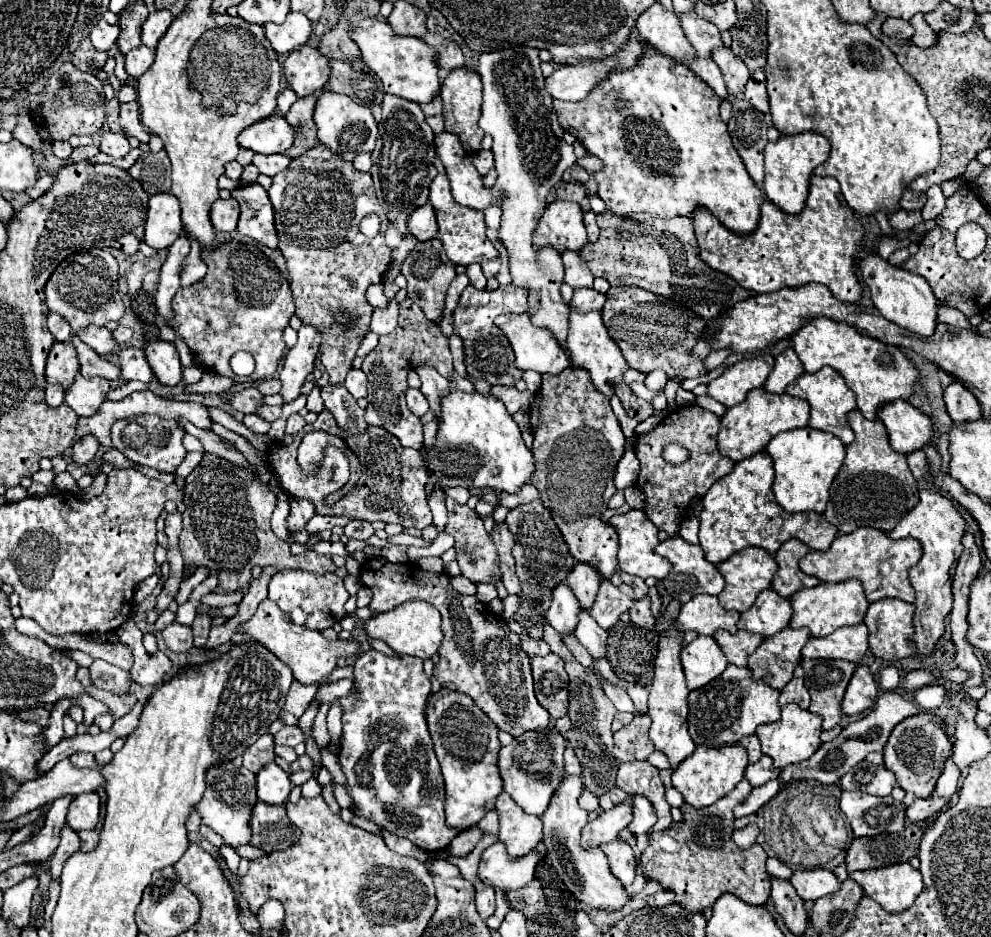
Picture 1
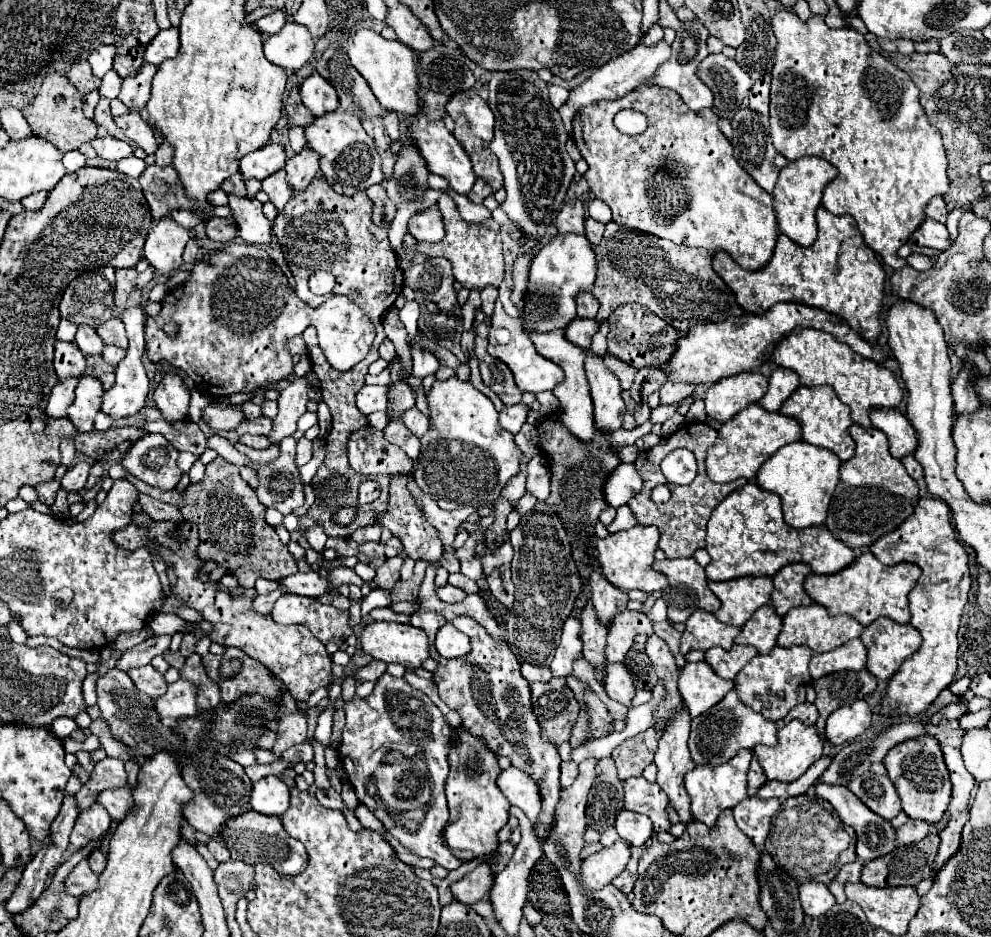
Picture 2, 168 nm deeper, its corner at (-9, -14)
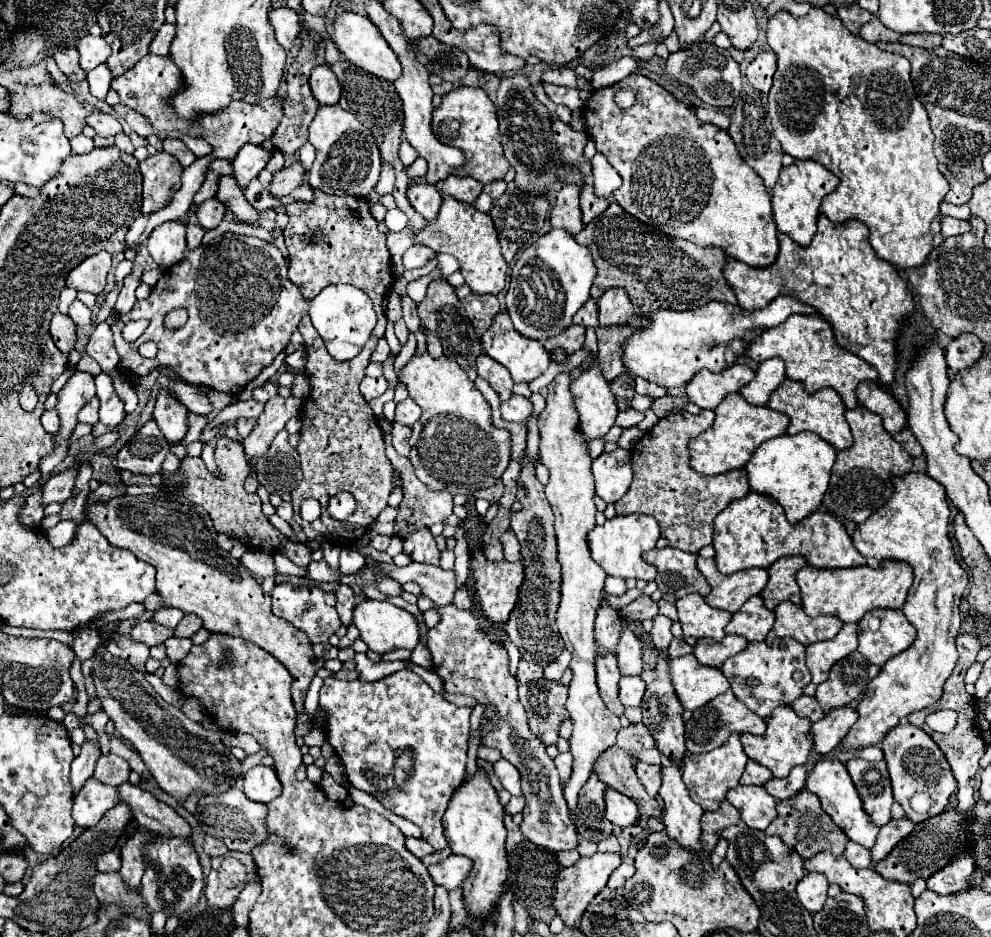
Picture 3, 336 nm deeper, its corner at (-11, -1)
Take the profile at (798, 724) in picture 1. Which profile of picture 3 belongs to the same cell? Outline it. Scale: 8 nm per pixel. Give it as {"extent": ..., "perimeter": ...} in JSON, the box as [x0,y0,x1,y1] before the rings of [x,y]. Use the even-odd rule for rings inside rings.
{"extent":[741,707,811,777],"perimeter":[[[777,707],[771,717],[767,719],[767,731],[763,735],[751,735],[751,733],[743,733],[741,735],[741,743],[743,749],[747,753],[749,759],[753,759],[755,763],[767,767],[773,777],[787,777],[789,771],[797,765],[803,765],[809,757],[811,751],[811,739],[809,739],[809,729],[811,723],[805,717],[799,717],[791,707]]]}

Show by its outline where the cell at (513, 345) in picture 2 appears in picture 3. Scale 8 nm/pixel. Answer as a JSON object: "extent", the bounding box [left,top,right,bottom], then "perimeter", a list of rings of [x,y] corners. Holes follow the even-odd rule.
{"extent":[483,313,551,383],"perimeter":[[[499,313],[493,321],[493,325],[483,333],[483,351],[495,359],[497,363],[501,363],[503,367],[509,369],[511,373],[511,379],[515,383],[529,383],[533,381],[535,377],[539,377],[551,363],[551,357],[549,353],[543,349],[543,345],[539,341],[533,341],[533,339],[527,339],[527,337],[521,337],[515,329],[513,329],[513,323],[509,319],[507,313]]]}

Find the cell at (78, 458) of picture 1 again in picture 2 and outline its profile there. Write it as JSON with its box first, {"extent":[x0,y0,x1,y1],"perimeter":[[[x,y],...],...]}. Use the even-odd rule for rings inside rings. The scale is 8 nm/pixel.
{"extent":[61,462,91,492],"perimeter":[[[77,462],[73,468],[69,468],[61,480],[61,486],[67,490],[67,492],[79,492],[85,482],[87,482],[87,476],[89,476],[89,470],[91,470],[91,464],[89,462]]]}

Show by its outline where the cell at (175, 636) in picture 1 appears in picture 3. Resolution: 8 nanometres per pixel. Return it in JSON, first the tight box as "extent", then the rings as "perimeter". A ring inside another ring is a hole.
{"extent":[175,615,203,637],"perimeter":[[[185,615],[183,619],[181,619],[181,623],[175,627],[175,635],[177,637],[193,637],[199,629],[203,627],[203,621],[197,617],[197,615]]]}

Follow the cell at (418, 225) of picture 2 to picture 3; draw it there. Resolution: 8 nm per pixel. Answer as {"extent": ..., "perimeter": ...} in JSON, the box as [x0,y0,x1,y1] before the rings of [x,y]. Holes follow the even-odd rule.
{"extent":[407,183,441,221],"perimeter":[[[413,183],[407,189],[407,197],[413,205],[413,209],[423,215],[427,221],[433,221],[441,207],[441,195],[437,193],[435,185],[429,183]]]}

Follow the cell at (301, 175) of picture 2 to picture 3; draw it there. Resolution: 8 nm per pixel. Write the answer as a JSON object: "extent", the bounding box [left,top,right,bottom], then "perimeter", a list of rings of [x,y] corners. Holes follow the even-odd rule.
{"extent":[269,163,305,197],"perimeter":[[[295,163],[291,165],[289,169],[283,169],[283,171],[277,171],[271,179],[271,185],[269,185],[269,193],[273,197],[283,197],[283,195],[289,195],[295,187],[299,187],[303,183],[303,177],[305,177],[305,171],[301,167],[301,163]]]}

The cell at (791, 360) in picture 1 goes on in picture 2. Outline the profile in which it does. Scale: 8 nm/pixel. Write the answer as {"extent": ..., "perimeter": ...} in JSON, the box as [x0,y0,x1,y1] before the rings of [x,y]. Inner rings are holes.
{"extent":[759,368,799,412],"perimeter":[[[777,368],[771,378],[769,378],[769,390],[767,394],[759,400],[759,404],[769,410],[769,412],[777,412],[779,406],[799,388],[799,374],[795,374],[795,370],[789,368]]]}

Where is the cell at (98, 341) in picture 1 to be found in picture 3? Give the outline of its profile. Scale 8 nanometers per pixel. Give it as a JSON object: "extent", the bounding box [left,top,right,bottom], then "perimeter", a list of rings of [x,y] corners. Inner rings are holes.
{"extent":[69,299,91,327],"perimeter":[[[75,299],[69,307],[69,317],[75,321],[75,325],[83,327],[83,325],[91,325],[91,309],[87,305],[83,305],[79,299]]]}

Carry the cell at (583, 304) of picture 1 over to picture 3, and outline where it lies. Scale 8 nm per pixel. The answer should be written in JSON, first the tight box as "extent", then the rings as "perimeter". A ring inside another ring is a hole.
{"extent":[543,325,585,355],"perimeter":[[[571,325],[569,329],[565,329],[565,333],[547,339],[543,347],[547,349],[547,353],[553,353],[553,349],[565,349],[565,353],[571,355],[583,347],[583,341],[585,341],[585,327]]]}

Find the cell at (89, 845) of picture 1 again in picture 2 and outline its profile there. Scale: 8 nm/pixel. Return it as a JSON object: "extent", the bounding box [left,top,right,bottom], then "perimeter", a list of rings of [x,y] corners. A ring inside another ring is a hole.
{"extent":[87,850,107,874],"perimeter":[[[93,850],[87,860],[89,860],[89,866],[91,866],[91,870],[95,874],[101,874],[103,868],[105,868],[105,862],[107,862],[107,858],[105,858],[105,854],[101,850]]]}

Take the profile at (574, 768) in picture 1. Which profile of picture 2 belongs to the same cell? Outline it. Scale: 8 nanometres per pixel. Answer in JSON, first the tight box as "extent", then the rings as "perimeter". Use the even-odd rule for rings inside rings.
{"extent":[561,760,579,788],"perimeter":[[[573,760],[561,762],[561,788],[571,786],[571,782],[577,778],[577,774],[579,774],[579,768]]]}

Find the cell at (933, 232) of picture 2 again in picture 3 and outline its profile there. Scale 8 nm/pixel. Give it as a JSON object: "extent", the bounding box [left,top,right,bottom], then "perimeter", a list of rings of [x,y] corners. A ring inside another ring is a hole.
{"extent":[941,217,971,237],"perimeter":[[[941,217],[941,233],[945,237],[953,237],[953,235],[963,235],[971,229],[969,221],[959,221],[953,217]]]}

